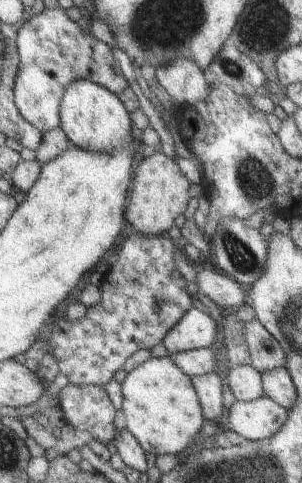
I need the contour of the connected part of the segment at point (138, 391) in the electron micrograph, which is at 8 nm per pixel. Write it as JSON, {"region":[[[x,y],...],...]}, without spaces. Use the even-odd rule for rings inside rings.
{"region":[[[169,357],[152,358],[135,366],[120,383],[119,410],[125,416],[125,428],[144,454],[179,454],[194,442],[204,419],[189,376],[177,370]]]}

